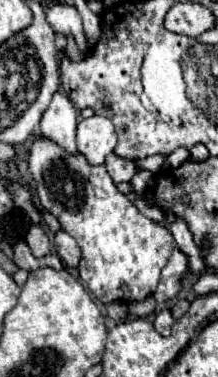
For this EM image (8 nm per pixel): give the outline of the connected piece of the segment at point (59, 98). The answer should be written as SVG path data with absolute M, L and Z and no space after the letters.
M55 92L49 108L41 118L41 134L51 138L67 152L75 154L75 126L77 126L77 112L73 102L63 92Z

